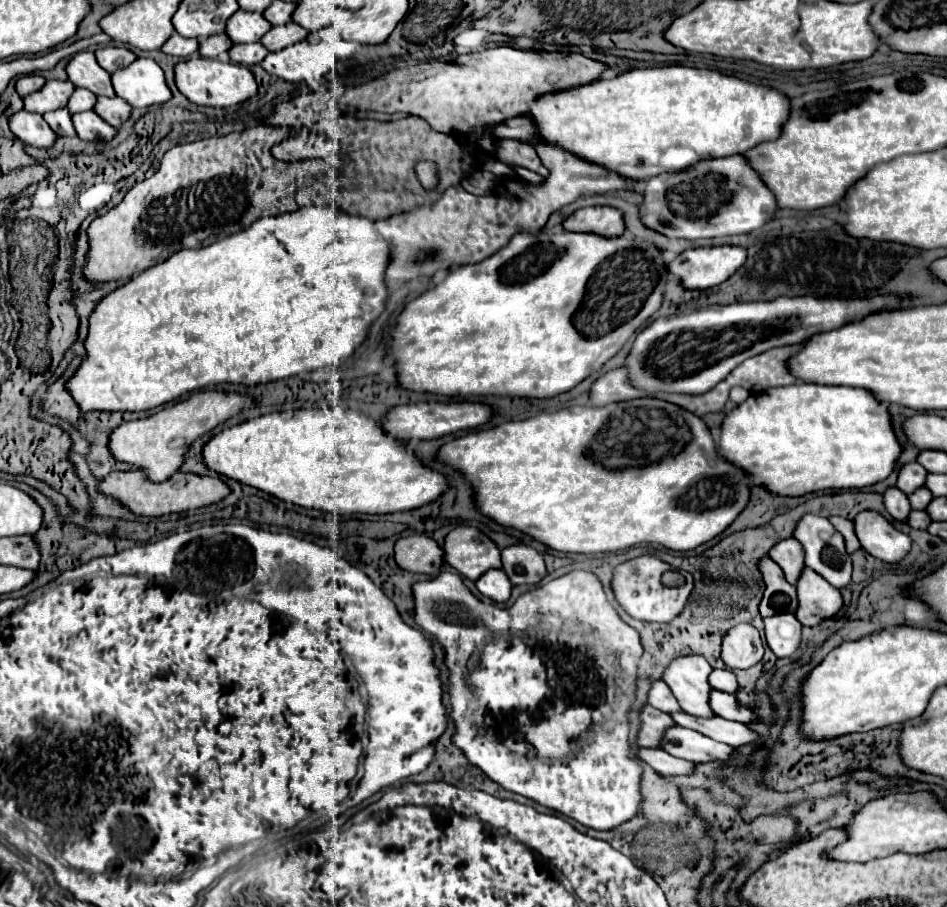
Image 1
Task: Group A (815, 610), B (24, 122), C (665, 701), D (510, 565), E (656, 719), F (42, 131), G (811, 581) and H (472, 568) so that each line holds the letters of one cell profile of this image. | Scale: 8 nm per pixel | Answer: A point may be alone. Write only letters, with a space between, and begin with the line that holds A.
A G
B F
C
D
E
H

